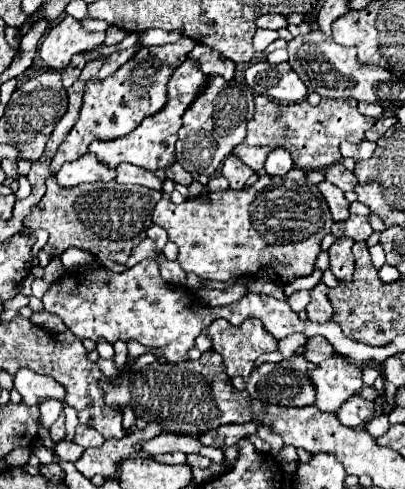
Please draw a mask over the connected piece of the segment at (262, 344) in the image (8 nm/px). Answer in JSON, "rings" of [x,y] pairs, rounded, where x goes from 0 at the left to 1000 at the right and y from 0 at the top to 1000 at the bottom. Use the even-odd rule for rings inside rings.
{"rings":[[[531,652],[521,669],[501,673],[501,685],[511,685],[526,714],[551,726],[565,771],[610,771],[630,751],[630,734],[684,718],[689,701],[649,677],[640,652],[610,652],[610,661],[595,661],[590,669],[560,661],[560,652]]]}

